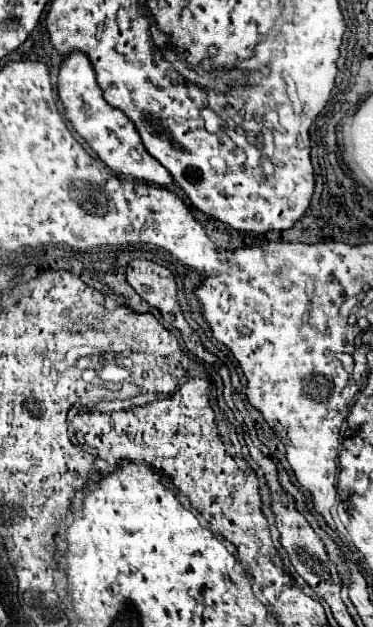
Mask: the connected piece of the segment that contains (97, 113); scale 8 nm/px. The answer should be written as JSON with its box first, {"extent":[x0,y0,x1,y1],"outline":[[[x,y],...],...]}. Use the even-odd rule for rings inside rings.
{"extent":[58,51,172,187],"outline":[[[74,51],[62,59],[58,75],[58,97],[76,133],[86,139],[86,143],[112,171],[162,187],[172,183],[170,173],[144,149],[142,139],[132,121],[128,121],[128,117],[120,109],[112,109],[112,105],[104,101],[100,85],[96,85],[96,71],[92,69],[92,63],[88,61],[86,53]]]}

